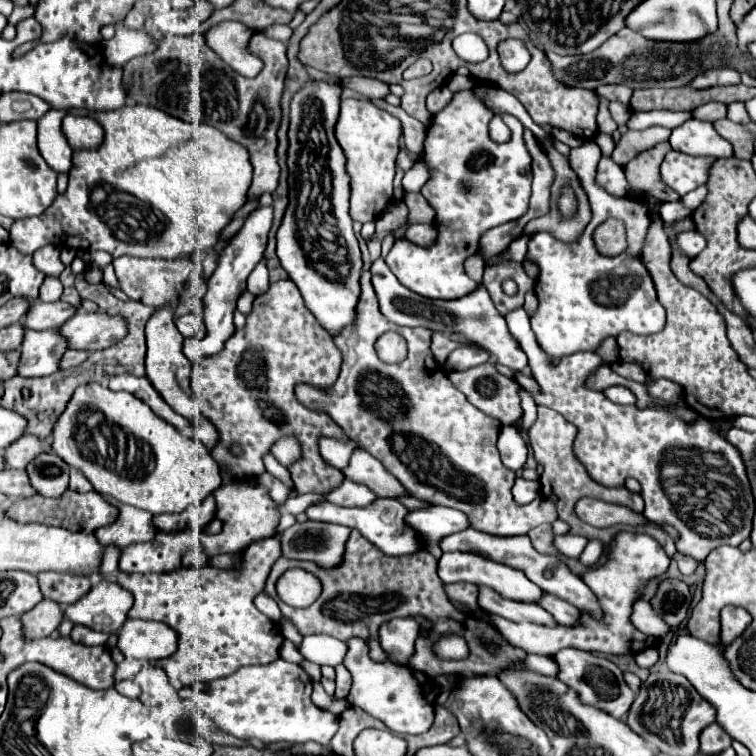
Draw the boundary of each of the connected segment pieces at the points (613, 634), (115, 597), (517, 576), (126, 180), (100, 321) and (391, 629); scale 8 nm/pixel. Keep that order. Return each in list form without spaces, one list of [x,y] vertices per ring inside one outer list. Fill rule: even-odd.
[[[618,533],[614,543],[610,545],[610,549],[606,551],[606,555],[608,555],[606,565],[594,567],[582,575],[582,581],[600,599],[602,609],[608,617],[606,623],[594,621],[592,617],[582,613],[582,625],[578,625],[578,627],[558,625],[556,629],[548,629],[548,627],[534,625],[534,623],[526,623],[526,625],[512,623],[512,621],[506,621],[504,617],[482,611],[488,617],[488,621],[504,635],[504,639],[508,643],[522,647],[526,653],[538,653],[538,655],[528,655],[522,663],[522,669],[534,671],[540,675],[556,675],[556,663],[552,661],[552,655],[562,647],[576,647],[582,651],[602,651],[602,653],[616,653],[616,655],[618,653],[636,653],[636,651],[650,647],[650,637],[644,639],[644,635],[630,623],[632,603],[638,599],[638,591],[642,589],[642,585],[648,579],[662,575],[668,569],[670,557],[664,553],[664,549],[652,537],[636,535],[636,533]],[[540,655],[548,655],[548,657],[540,657]]]
[[[100,581],[96,587],[90,589],[90,593],[86,593],[86,597],[82,597],[74,605],[70,605],[64,611],[64,617],[68,621],[72,621],[74,625],[84,625],[94,631],[104,631],[110,635],[110,633],[120,631],[130,607],[132,607],[132,595],[126,589],[122,589],[118,583],[112,583],[112,581]]]
[[[446,552],[443,553],[437,563],[437,573],[444,583],[456,583],[456,581],[468,581],[468,583],[476,583],[482,585],[482,581],[486,581],[486,585],[494,591],[498,591],[502,597],[512,599],[512,601],[522,601],[522,603],[538,603],[544,595],[542,589],[538,589],[538,585],[534,585],[522,571],[502,565],[502,563],[494,563],[490,559],[478,557],[474,553],[464,552]]]
[[[126,105],[116,111],[90,111],[90,117],[104,129],[102,145],[88,151],[74,149],[66,191],[56,197],[46,213],[16,219],[10,227],[10,245],[26,255],[32,255],[44,245],[54,245],[58,249],[106,251],[112,257],[134,255],[162,259],[176,259],[214,247],[220,229],[230,223],[232,215],[246,201],[252,179],[248,151],[206,123],[186,123],[150,105]]]
[[[78,311],[58,331],[70,341],[70,349],[98,351],[120,341],[126,335],[126,323],[114,315]]]
[[[396,619],[380,627],[380,643],[388,653],[388,661],[406,665],[408,657],[414,653],[414,641],[418,637],[418,623],[414,619]]]

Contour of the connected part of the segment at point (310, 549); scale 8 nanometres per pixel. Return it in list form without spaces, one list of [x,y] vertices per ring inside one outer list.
[[[304,521],[286,529],[282,539],[282,555],[290,559],[316,561],[322,567],[334,567],[344,555],[344,543],[350,529],[344,525]]]

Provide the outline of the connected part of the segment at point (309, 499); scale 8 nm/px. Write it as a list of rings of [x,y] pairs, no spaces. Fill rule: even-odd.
[[[306,493],[306,495],[290,495],[282,505],[278,505],[280,513],[290,513],[290,515],[298,515],[306,509],[306,505],[316,503],[316,501],[324,501],[324,497],[314,495],[314,493]]]

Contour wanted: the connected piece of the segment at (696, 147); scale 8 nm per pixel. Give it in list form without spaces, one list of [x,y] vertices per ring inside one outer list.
[[[694,121],[672,129],[672,149],[686,155],[710,155],[710,157],[732,157],[734,149],[728,139],[720,137],[712,123]]]

